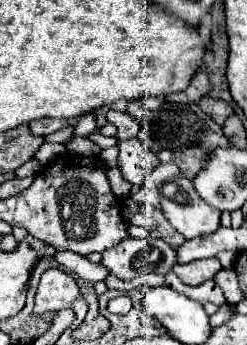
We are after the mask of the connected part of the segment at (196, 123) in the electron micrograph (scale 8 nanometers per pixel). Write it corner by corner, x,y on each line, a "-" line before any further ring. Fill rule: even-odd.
164,103
154,111
148,111
142,119
138,139
152,149
162,163
174,163
186,177
194,177
202,167
204,157
218,145
228,145
228,139
222,133
222,127
212,121
198,105
194,103

